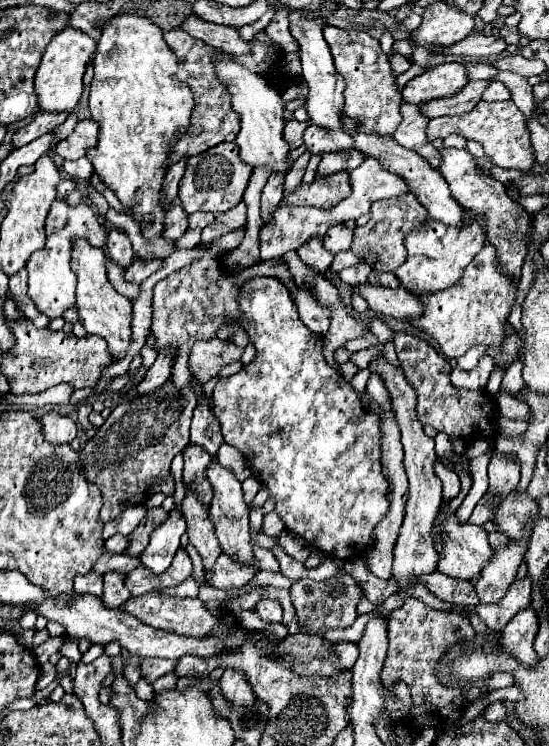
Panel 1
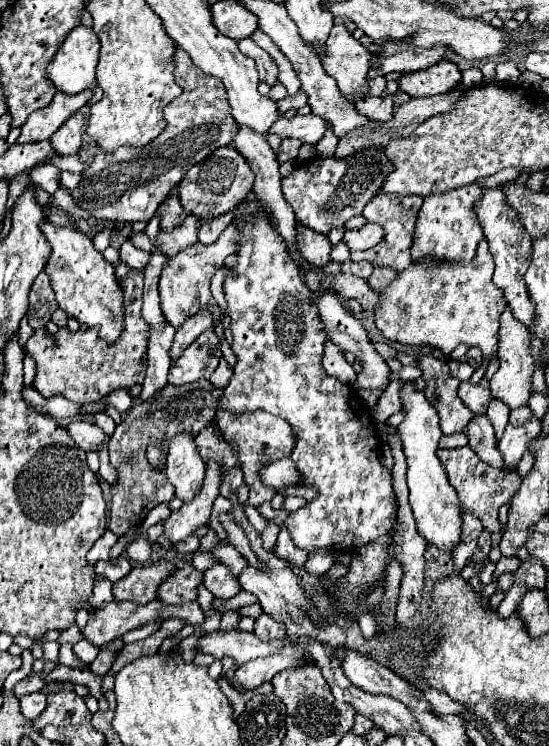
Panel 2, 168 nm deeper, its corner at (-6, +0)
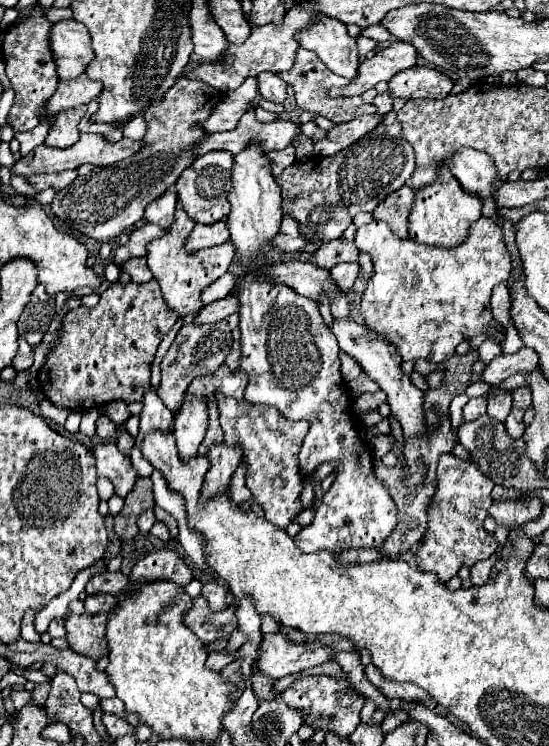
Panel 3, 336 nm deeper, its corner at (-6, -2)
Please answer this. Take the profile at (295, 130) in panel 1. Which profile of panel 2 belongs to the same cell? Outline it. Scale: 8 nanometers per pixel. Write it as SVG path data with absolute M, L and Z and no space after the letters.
M286 137L286 139L282 139L280 151L276 153L278 161L284 163L284 161L290 161L290 159L296 159L300 147L302 147L302 141L300 141L300 139L294 139L294 137Z

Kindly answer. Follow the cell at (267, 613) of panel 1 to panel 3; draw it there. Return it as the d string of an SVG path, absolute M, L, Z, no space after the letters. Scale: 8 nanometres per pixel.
M272 633L262 639L262 657L256 661L256 667L260 667L260 673L266 677L282 679L286 675L322 665L332 657L334 653L326 645L308 643L308 647L304 647L288 641L282 633Z

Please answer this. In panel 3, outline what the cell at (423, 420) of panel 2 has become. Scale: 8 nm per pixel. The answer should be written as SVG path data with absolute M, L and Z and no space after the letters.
M352 317L334 319L330 325L330 331L336 335L340 351L354 357L358 361L358 365L362 367L362 371L370 379L374 379L380 385L380 389L388 395L388 405L404 429L404 439L418 437L420 433L424 433L424 415L420 413L420 401L424 401L424 393L418 387L414 387L408 373L404 373L400 369L402 357L400 357L396 345L392 341L388 341L384 335L374 333L366 325L356 323Z

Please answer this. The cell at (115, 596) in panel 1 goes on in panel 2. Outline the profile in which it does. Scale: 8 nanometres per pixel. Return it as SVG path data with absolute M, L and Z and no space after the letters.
M158 561L150 565L134 565L132 571L114 583L114 599L116 601L132 601L132 603L148 603L156 599L156 587L162 583L164 575L174 567L168 561Z

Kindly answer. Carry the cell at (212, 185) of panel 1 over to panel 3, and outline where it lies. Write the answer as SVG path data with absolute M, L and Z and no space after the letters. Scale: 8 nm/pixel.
M212 151L198 157L176 181L178 199L188 213L190 219L196 223L216 223L230 213L230 205L226 199L226 191L230 189L230 169L232 169L232 155L228 151Z

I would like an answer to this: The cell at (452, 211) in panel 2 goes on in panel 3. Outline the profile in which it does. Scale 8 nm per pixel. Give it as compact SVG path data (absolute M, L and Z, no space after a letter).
M440 165L436 181L416 189L414 205L408 217L410 239L430 247L456 247L468 235L470 225L482 217L480 209L482 201L476 195L460 189L460 183L456 181L456 177L452 177L450 169L446 165Z

